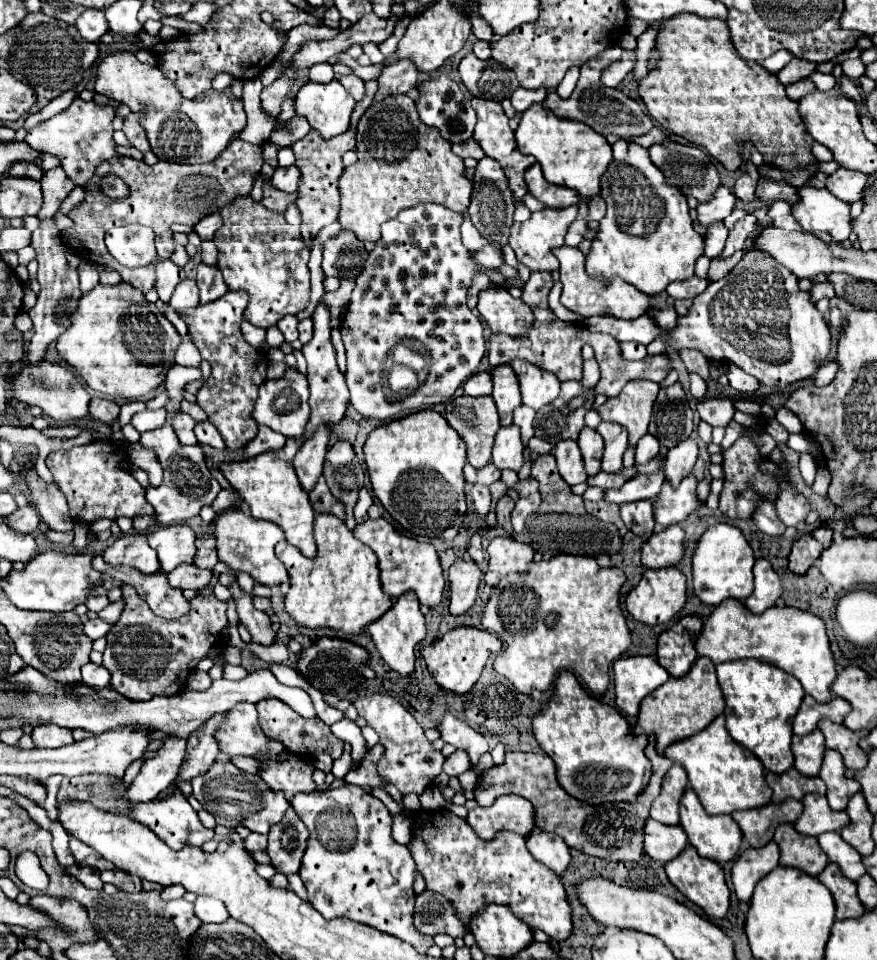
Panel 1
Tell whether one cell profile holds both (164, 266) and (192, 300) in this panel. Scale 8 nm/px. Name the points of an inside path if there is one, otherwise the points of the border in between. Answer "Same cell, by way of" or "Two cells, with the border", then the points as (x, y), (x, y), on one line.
Two cells, with the border (167, 304), (169, 303), (169, 300), (171, 299), (171, 296), (173, 295), (175, 288), (186, 278)

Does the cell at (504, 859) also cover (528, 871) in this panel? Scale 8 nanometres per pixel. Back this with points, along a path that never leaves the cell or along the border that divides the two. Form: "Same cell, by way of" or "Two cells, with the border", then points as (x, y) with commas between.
Same cell, by way of (523, 862)

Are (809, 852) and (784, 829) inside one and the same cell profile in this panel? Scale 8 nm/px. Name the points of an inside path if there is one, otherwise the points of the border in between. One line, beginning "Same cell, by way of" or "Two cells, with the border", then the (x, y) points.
Same cell, by way of (798, 843)

